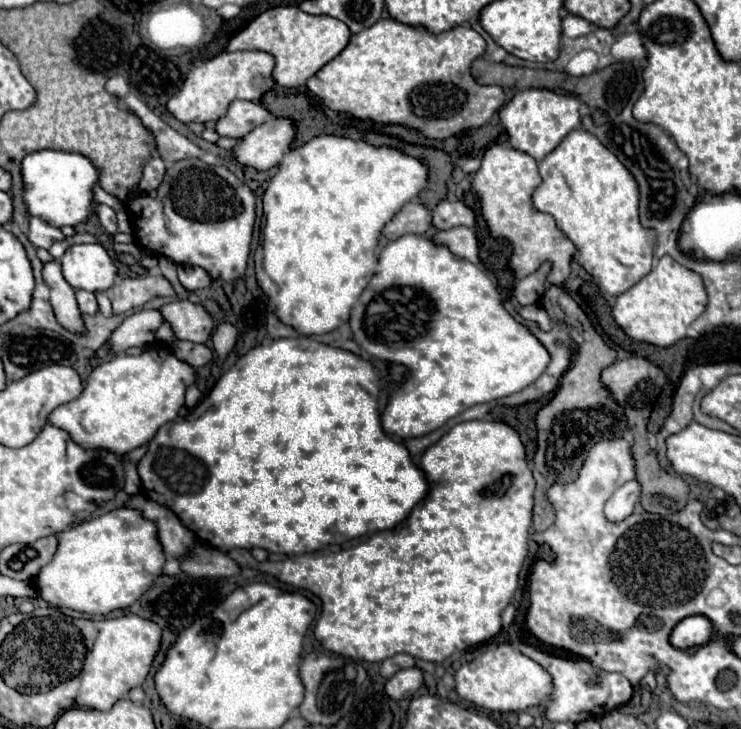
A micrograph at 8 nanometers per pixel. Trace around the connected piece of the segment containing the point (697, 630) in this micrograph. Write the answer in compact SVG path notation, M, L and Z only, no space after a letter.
M687 616L671 632L671 644L683 650L691 646L703 646L711 642L711 638L715 638L715 628L705 616Z

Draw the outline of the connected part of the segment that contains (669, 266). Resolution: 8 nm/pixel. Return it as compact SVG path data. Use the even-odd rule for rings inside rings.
M663 256L643 280L617 296L611 314L617 326L631 340L655 346L671 346L673 342L685 338L689 324L703 314L705 304L707 292L703 288L701 276L677 264L671 256Z

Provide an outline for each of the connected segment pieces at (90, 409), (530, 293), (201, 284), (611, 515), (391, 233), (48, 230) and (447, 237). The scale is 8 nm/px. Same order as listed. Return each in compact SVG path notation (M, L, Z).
M167 346L145 348L141 356L119 354L113 360L99 364L89 374L81 396L67 404L57 406L47 420L53 426L65 430L81 448L107 448L107 452L115 452L117 456L123 456L133 448L147 444L165 422L175 420L179 408L185 404L185 390L193 382L195 382L195 370L189 364L177 360Z
M545 262L537 272L529 274L527 278L523 278L523 280L519 280L519 282L515 284L513 296L515 296L515 300L517 300L521 306L535 304L535 302L541 298L541 294L545 292L545 276L547 276L549 270L551 270L551 264Z
M177 266L177 274L179 274L181 286L189 292L193 292L197 288L207 288L211 284L209 274L197 266Z
M631 480L631 482L623 484L619 490L615 490L615 494L605 504L607 520L621 522L627 516L631 516L635 510L635 504L639 500L639 494L641 494L641 488L639 488L637 480Z
M415 198L407 202L381 230L387 240L397 240L405 234L427 234L431 230L431 214L429 210Z
M29 218L29 234L27 234L29 242L35 248L49 248L55 240L63 240L63 232L39 218Z
M451 228L451 230L441 230L437 234L433 234L435 244L443 244L447 246L451 252L455 252L455 256L471 260L475 266L481 266L479 258L477 258L477 238L475 232L471 228Z

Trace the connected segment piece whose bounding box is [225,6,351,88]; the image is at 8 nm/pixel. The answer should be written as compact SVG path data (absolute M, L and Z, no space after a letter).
M279 6L259 14L247 28L229 40L225 50L269 52L275 58L275 68L271 72L273 80L283 88L299 88L347 46L349 36L351 32L341 20L335 20L331 16L311 16L301 12L297 6Z

